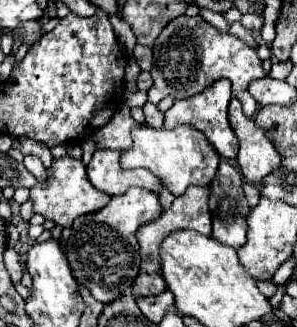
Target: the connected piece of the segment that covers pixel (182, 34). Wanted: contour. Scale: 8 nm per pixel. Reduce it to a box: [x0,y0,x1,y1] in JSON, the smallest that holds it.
[148,16,264,118]

